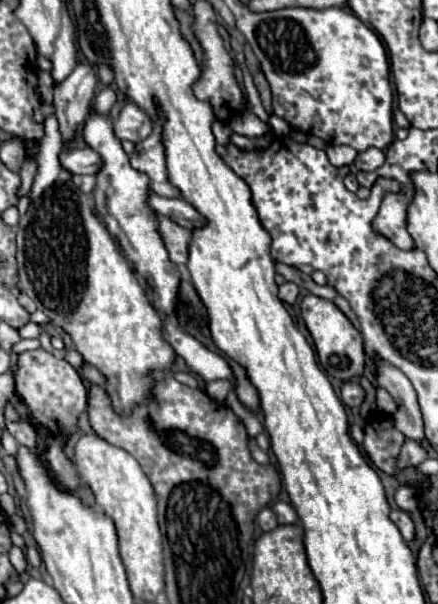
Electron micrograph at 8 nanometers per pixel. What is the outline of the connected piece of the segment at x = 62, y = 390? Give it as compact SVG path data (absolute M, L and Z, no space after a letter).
M42 348L20 354L16 372L16 392L30 410L30 422L52 434L74 434L78 416L86 410L86 388L76 370L66 360L58 360Z

